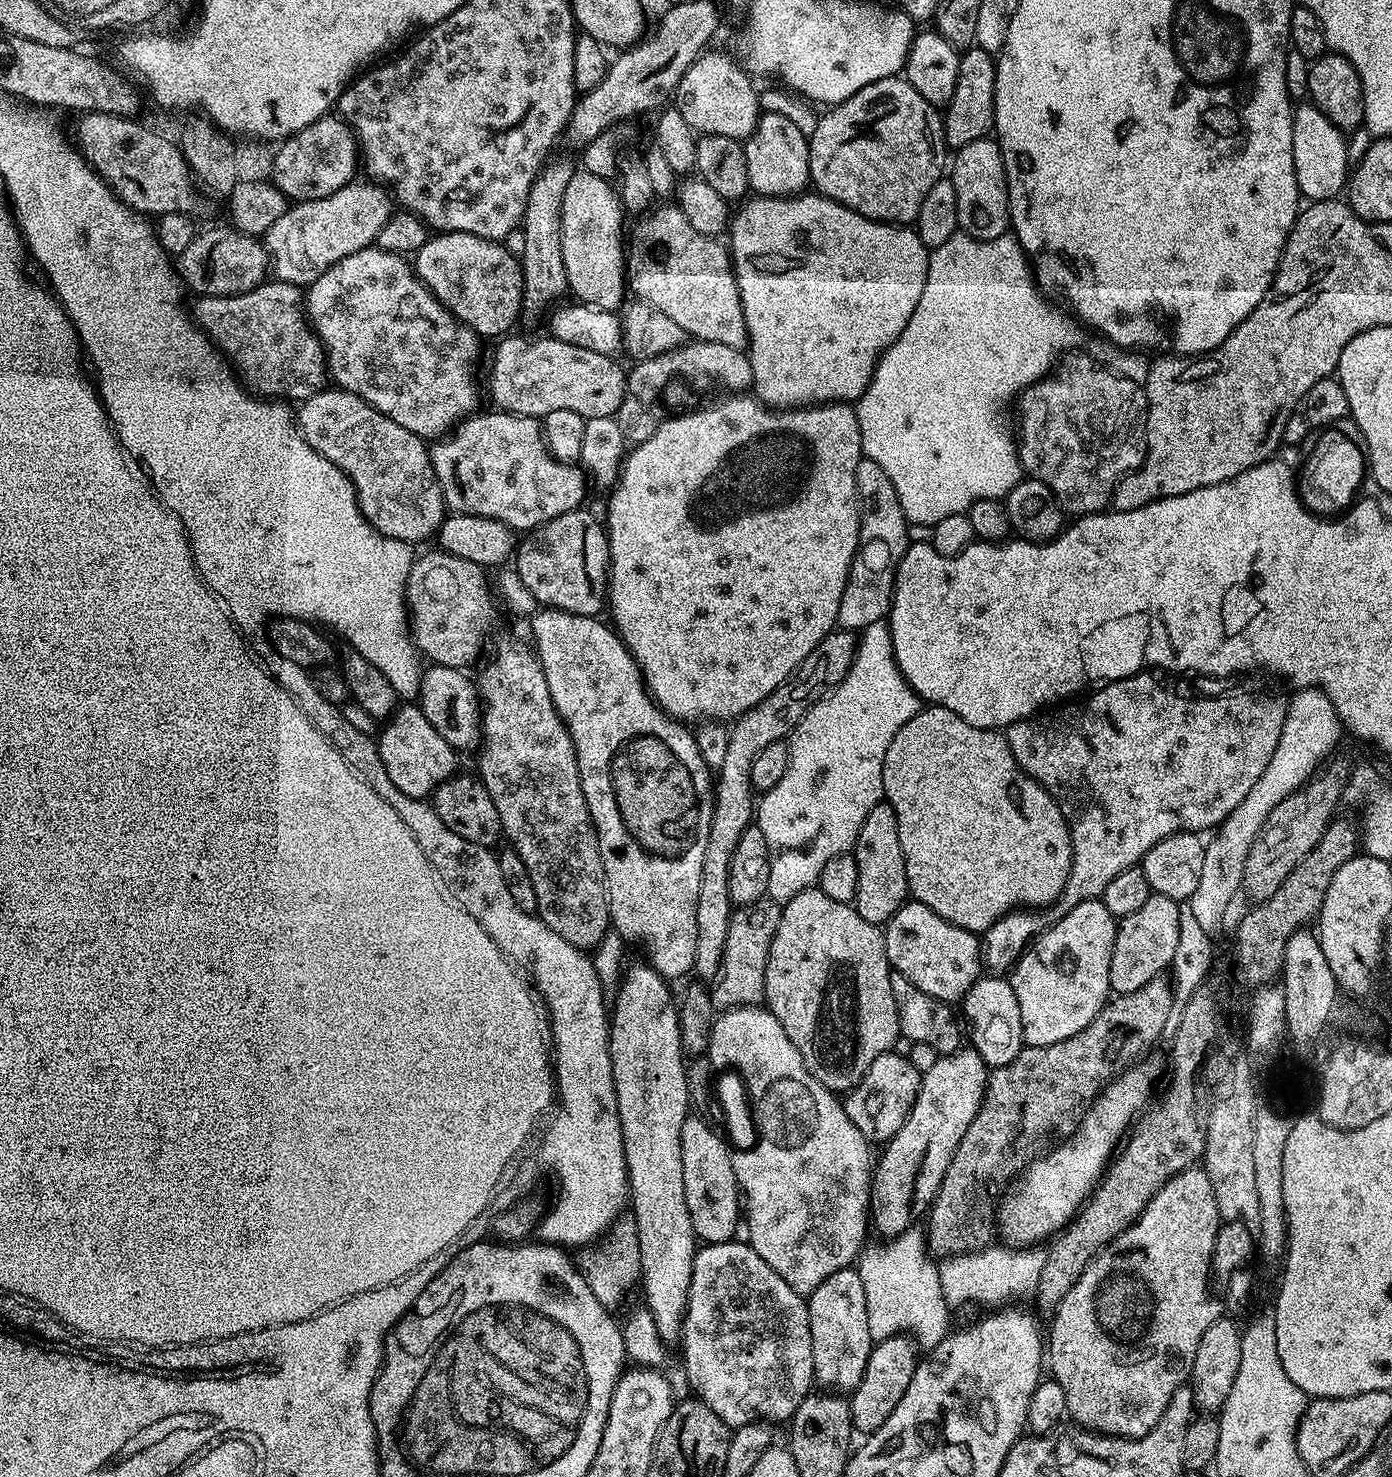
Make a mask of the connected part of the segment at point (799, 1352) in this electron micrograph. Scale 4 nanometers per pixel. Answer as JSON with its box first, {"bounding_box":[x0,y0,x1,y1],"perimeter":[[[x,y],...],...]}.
{"bounding_box":[678,1242,814,1429],"perimeter":[[[729,1242],[727,1244],[704,1244],[697,1247],[696,1257],[692,1262],[692,1277],[688,1290],[688,1301],[684,1310],[684,1324],[680,1327],[678,1348],[684,1351],[684,1376],[688,1379],[689,1386],[696,1391],[693,1392],[695,1399],[706,1402],[706,1406],[710,1406],[710,1410],[714,1410],[714,1414],[718,1414],[718,1418],[722,1418],[722,1422],[726,1422],[729,1429],[746,1426],[755,1420],[791,1421],[800,1403],[810,1395],[810,1389],[814,1384],[807,1299],[799,1296],[794,1290],[790,1290],[790,1286],[786,1286],[786,1282],[782,1282],[782,1278],[778,1278],[778,1274],[774,1274],[774,1270],[770,1270],[770,1266],[766,1266],[766,1262],[762,1262],[760,1255],[752,1249],[752,1245],[749,1243]]]}

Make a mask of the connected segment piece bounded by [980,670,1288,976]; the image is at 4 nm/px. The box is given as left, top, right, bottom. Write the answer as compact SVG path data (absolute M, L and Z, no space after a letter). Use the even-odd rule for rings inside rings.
M1136 670L1133 671L1131 676L1127 676L1126 678L1122 678L1121 680L1114 680L1108 683L1105 683L1103 686L1097 687L1095 691L1091 693L1093 694L1089 700L1084 700L1081 704L1072 704L1076 702L1068 702L1065 708L1060 708L1061 706L1056 706L1051 709L1052 712L1049 716L1044 716L1045 714L1037 714L1035 716L1029 716L1027 720L1016 720L1014 723L1008 725L1006 729L1006 735L1008 737L1008 745L1010 746L1010 750L1014 754L1014 758L1018 762L1018 766L1022 769L1023 772L1027 774L1027 776L1032 776L1035 778L1039 784L1041 784L1047 792L1052 795L1058 802L1058 806L1064 811L1064 816L1068 820L1068 829L1070 830L1070 834L1072 835L1072 865L1070 866L1070 878L1066 882L1066 886L1062 890L1062 894L1057 898L1055 902L1049 904L1047 908L1037 908L1035 910L1013 910L1011 912L1006 913L1002 918L998 918L998 922L994 922L992 926L990 926L986 931L980 936L980 962L981 965L991 975L994 976L1004 976L1006 973L1009 973L1013 968L1016 967L1017 960L1020 959L1021 956L1024 955L1025 952L1028 951L1034 936L1033 934L1039 934L1044 931L1045 928L1051 928L1053 924L1059 922L1060 919L1063 918L1066 914L1070 914L1070 910L1074 910L1074 906L1082 906L1082 902L1086 902L1087 900L1094 900L1100 897L1103 897L1104 891L1106 890L1106 886L1110 886L1110 882L1117 874L1122 874L1122 870L1126 870L1127 868L1135 868L1137 865L1141 863L1144 859L1144 855L1149 852L1149 850L1155 846L1158 842L1162 842L1162 838L1166 838L1167 836L1173 836L1176 832L1195 832L1199 834L1202 831L1206 831L1208 829L1215 829L1223 820L1226 819L1227 816L1233 810L1239 806L1239 804L1244 801L1246 798L1246 794L1250 794L1250 790L1254 790L1254 786L1258 782L1258 778L1262 778L1262 770L1266 770L1266 766L1270 766L1270 758L1274 758L1274 750L1278 750L1278 738L1282 738L1282 725L1286 722L1286 710L1288 709L1288 700L1285 697L1280 696L1251 696L1248 692L1240 692L1237 696L1208 696L1205 700L1191 700L1188 696L1179 696L1176 692L1171 692L1170 689L1167 688L1166 685L1163 684L1162 681L1159 680L1156 676L1151 676L1150 673L1144 672L1148 670Z

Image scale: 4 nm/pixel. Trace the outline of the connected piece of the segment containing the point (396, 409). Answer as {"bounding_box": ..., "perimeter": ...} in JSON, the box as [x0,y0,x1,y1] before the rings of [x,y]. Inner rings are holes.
{"bounding_box":[306,246,482,438],"perimeter":[[[373,246],[342,258],[337,264],[330,266],[330,270],[326,270],[326,274],[322,274],[322,278],[307,285],[306,315],[313,332],[324,345],[326,372],[331,383],[346,392],[358,394],[358,398],[362,398],[367,404],[372,404],[382,414],[394,418],[394,422],[398,422],[398,426],[406,426],[406,430],[425,438],[440,438],[451,433],[461,420],[473,415],[481,407],[480,392],[482,396],[482,388],[481,385],[480,388],[476,385],[476,359],[480,356],[481,337],[477,336],[471,328],[467,328],[465,324],[461,324],[448,311],[447,306],[436,299],[433,292],[417,278],[415,267],[405,257],[396,256],[393,252]]]}

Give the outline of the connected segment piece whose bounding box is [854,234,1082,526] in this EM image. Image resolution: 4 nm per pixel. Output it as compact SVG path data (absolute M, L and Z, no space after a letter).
M957 234L951 236L946 242L942 242L942 246L931 249L928 257L926 286L922 286L922 298L918 298L918 306L914 306L914 314L910 314L910 322L906 322L906 330L902 330L902 334L898 334L895 342L880 353L880 359L876 362L876 369L872 375L872 381L868 384L868 389L854 404L862 453L867 459L878 462L878 466L886 470L886 478L894 482L894 490L898 494L902 514L908 519L909 525L935 526L950 515L967 513L968 507L978 500L1000 500L1007 497L1008 492L1014 490L1016 483L1021 480L1018 440L1013 429L1012 432L1008 429L1008 424L1004 421L1004 416L1000 411L1008 403L1011 405L1024 389L1035 384L1037 380L1043 380L1061 357L1071 353L1079 345L1076 343L1079 342L1080 331L1082 331L1075 316L1069 314L1063 307L1062 309L1055 308L1047 300L1049 299L1047 295L1044 295L1045 297L1040 295L1044 294L1036 283L1030 261L1020 249L1016 237L1011 234L1005 234L993 240L976 240L972 236Z

